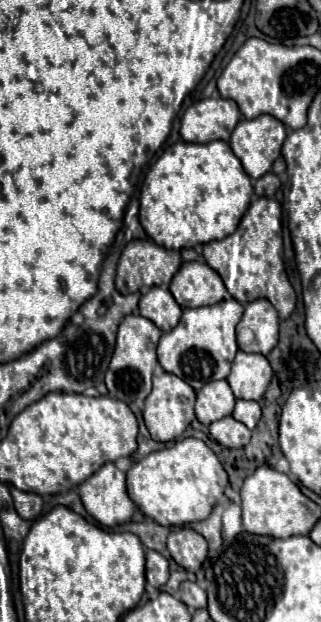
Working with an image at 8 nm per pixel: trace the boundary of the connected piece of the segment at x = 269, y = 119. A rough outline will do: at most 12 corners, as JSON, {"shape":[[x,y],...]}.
{"shape":[[270,114],[240,120],[230,146],[246,174],[270,172],[286,126]]}

